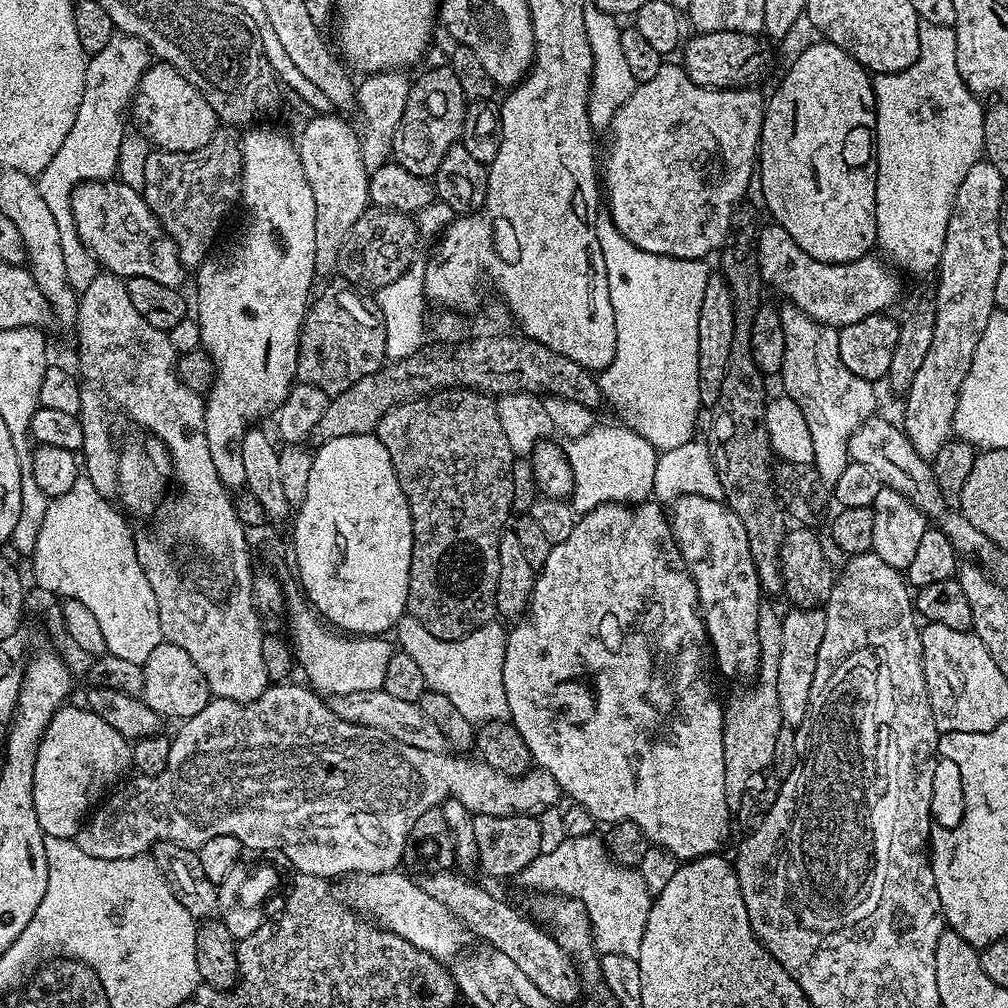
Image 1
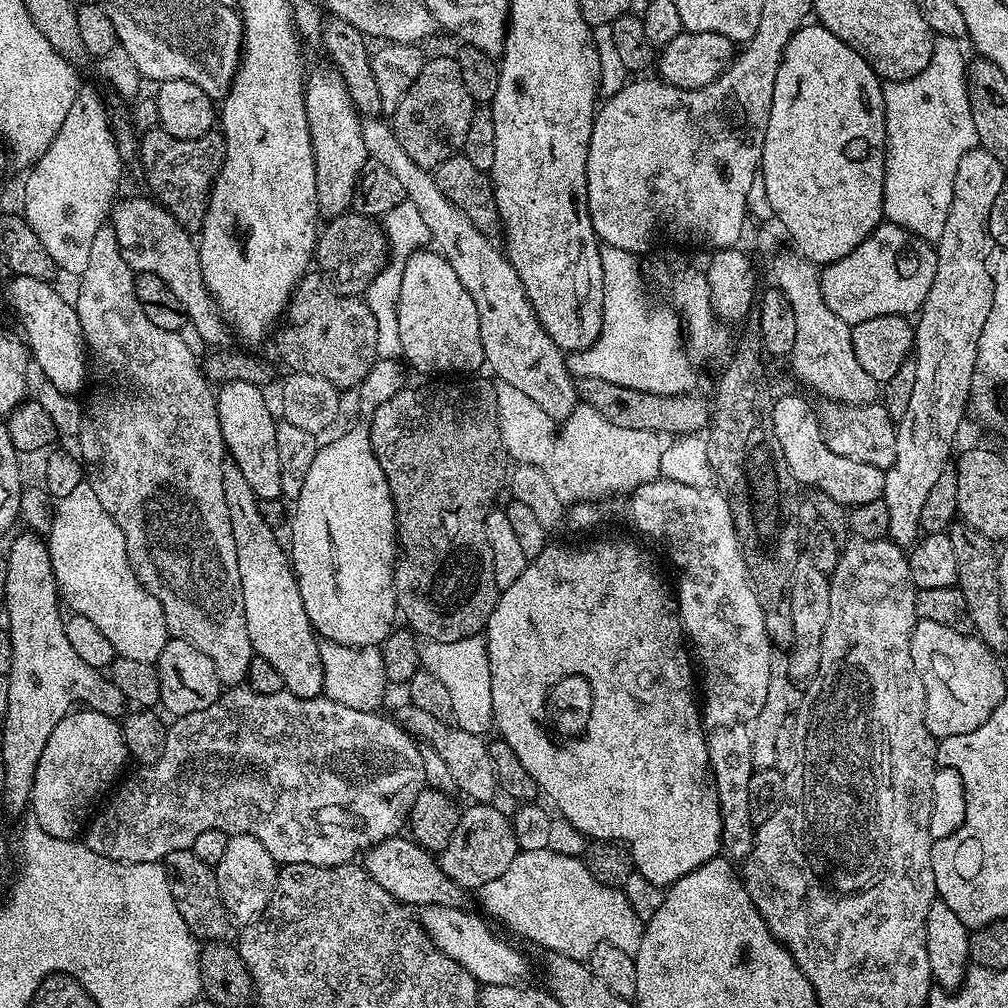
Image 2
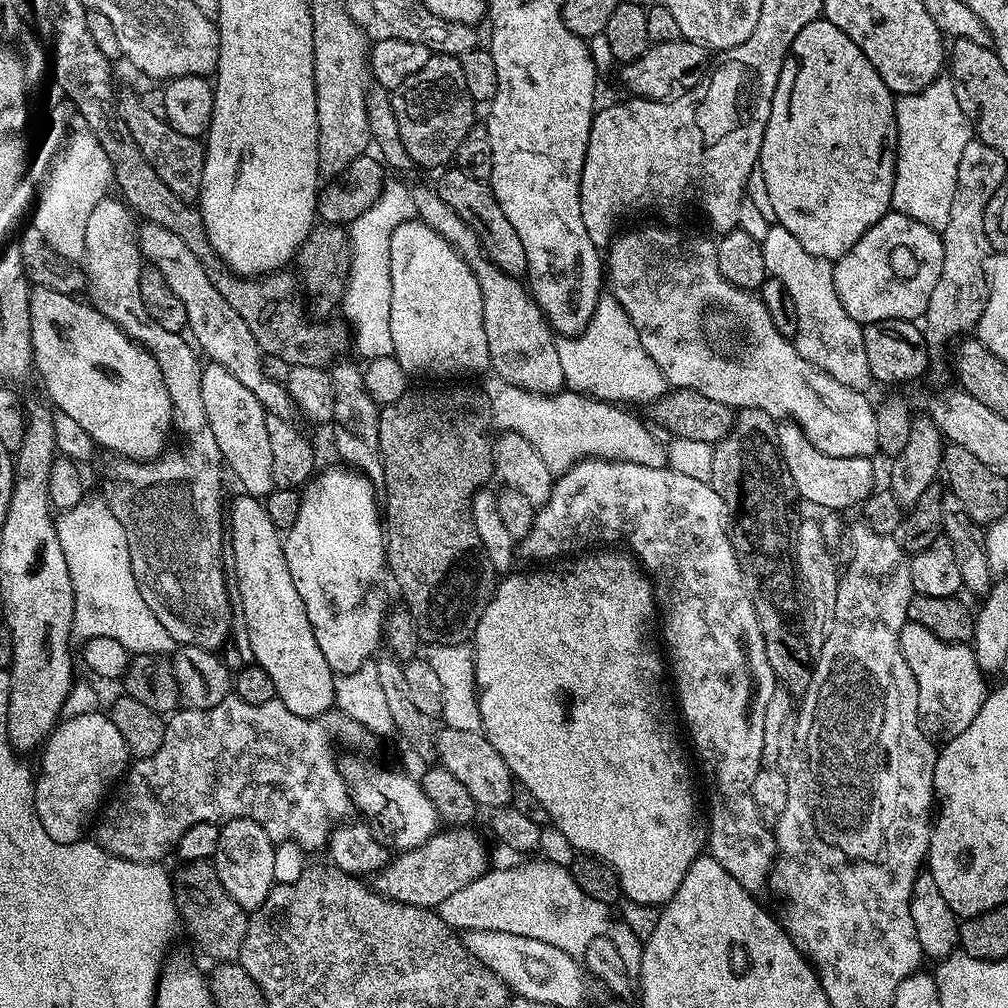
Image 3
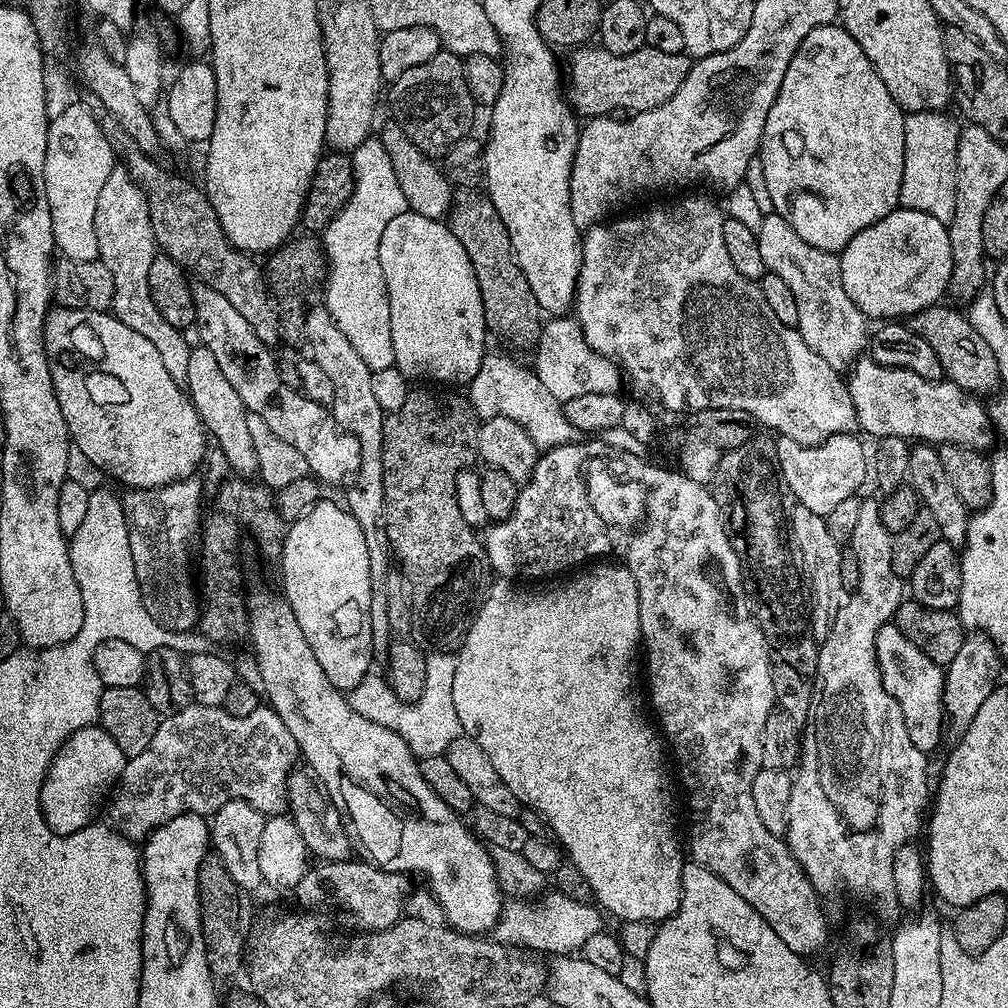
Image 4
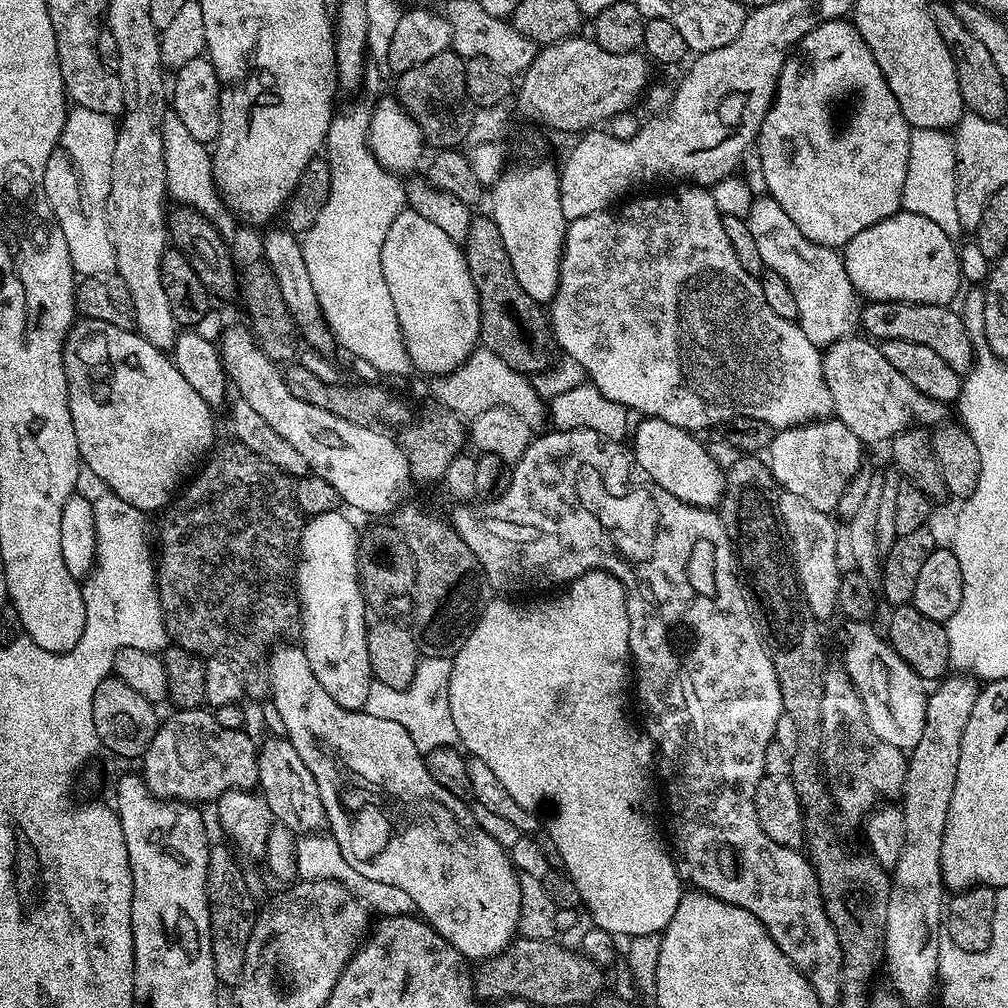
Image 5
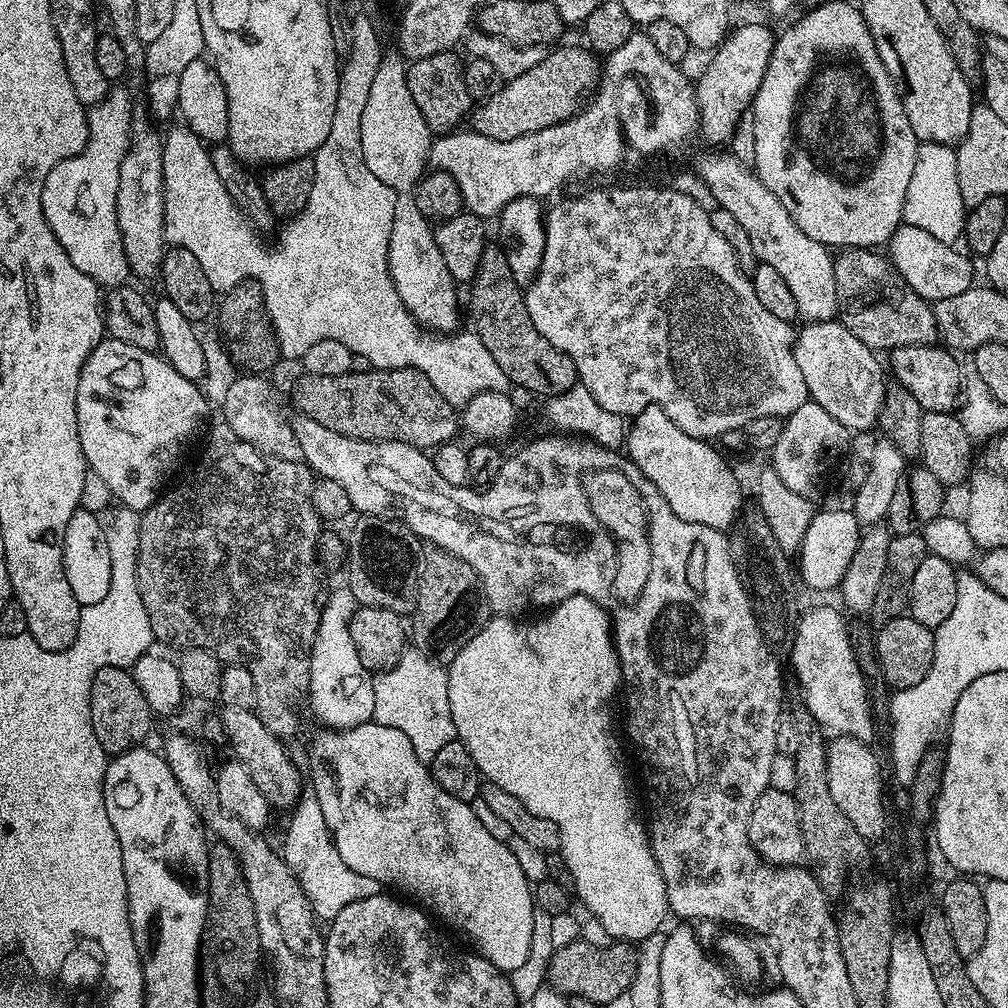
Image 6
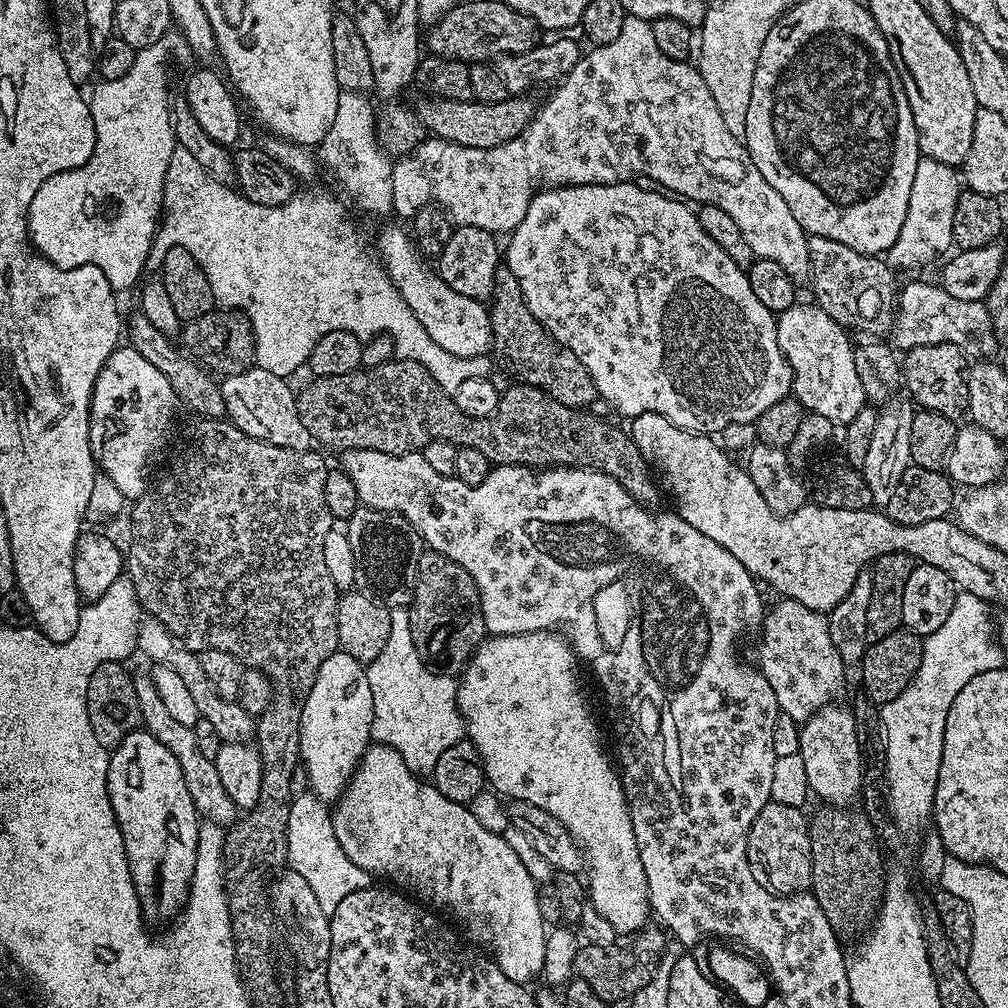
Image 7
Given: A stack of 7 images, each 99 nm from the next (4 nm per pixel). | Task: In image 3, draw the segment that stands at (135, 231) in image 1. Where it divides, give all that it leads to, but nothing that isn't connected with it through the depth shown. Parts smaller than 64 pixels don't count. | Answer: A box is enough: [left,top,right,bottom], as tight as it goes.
[138,222,296,421]

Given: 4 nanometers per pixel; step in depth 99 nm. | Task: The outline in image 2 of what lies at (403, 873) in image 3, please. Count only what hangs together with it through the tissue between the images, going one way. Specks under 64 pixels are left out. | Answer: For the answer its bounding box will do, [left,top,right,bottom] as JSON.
[438,802,521,890]

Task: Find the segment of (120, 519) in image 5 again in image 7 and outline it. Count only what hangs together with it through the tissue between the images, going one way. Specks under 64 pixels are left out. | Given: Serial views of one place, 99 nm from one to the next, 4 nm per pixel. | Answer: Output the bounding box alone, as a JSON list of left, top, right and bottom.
[70,574,142,672]

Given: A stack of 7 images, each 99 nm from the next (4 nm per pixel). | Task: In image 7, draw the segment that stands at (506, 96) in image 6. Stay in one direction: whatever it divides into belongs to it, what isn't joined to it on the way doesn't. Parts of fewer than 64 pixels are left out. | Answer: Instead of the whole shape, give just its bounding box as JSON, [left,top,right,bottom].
[414,94,534,148]

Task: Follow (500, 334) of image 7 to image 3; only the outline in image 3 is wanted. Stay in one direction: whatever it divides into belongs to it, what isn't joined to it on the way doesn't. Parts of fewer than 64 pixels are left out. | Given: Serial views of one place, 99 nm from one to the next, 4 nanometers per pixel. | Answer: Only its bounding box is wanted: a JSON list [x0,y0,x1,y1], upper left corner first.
[434,166,528,277]

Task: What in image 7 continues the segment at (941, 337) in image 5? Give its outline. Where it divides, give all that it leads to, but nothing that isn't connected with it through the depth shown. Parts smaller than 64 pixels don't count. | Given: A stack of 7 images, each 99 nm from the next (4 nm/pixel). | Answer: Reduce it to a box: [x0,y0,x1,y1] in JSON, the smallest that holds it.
[808,236,898,337]

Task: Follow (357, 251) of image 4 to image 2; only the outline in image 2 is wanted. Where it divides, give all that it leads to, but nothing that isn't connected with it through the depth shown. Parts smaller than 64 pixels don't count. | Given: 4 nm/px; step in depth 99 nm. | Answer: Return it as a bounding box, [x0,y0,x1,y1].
[366,206,430,357]

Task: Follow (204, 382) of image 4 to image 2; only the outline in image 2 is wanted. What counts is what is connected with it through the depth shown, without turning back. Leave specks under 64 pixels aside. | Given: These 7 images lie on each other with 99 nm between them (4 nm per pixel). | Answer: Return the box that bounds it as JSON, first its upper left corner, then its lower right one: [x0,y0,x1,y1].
[216,380,281,500]

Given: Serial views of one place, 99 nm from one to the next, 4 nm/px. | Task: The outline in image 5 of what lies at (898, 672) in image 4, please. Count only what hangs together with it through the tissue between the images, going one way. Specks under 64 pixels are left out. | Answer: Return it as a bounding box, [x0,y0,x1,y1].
[844,623,929,750]

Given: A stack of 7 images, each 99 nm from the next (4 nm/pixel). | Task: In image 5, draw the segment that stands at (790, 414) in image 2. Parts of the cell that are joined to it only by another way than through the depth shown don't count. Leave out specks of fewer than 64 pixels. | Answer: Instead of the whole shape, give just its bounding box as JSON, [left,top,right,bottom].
[766,418,862,514]

